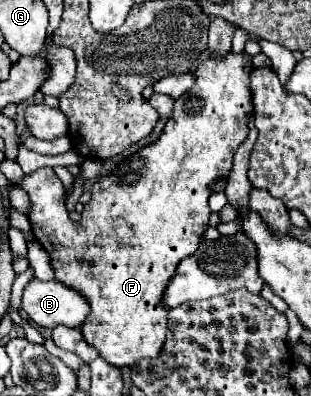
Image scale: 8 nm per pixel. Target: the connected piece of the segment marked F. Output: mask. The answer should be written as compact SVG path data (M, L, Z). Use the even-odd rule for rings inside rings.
M228 53L224 59L212 59L208 57L206 61L202 61L196 69L196 83L190 91L186 91L182 97L176 99L174 103L174 111L172 115L168 117L166 125L164 125L164 131L162 135L142 147L140 151L132 153L130 157L126 157L122 163L116 165L114 171L102 175L94 187L92 187L92 199L86 203L84 211L82 211L82 219L80 221L72 221L68 217L68 211L65 207L65 189L58 179L54 169L52 167L46 167L46 169L38 169L36 173L32 175L24 175L22 181L18 183L18 187L22 187L22 191L28 193L28 199L30 199L30 215L28 215L28 221L32 225L32 233L34 237L42 243L42 247L50 253L50 259L52 259L52 267L54 267L54 273L56 273L56 279L66 283L68 287L74 287L90 301L90 315L86 317L84 325L82 325L82 333L84 333L84 339L100 351L100 357L106 359L108 363L112 365L118 365L118 367L124 367L124 365L134 365L138 359L142 357L156 357L162 349L162 343L164 343L164 337L166 337L166 323L168 323L168 311L166 307L162 307L162 291L166 291L166 283L170 283L170 279L174 277L174 271L178 267L178 263L186 257L186 255L194 255L194 251L198 251L200 247L200 241L206 233L206 229L210 227L208 225L208 219L210 219L210 207L208 207L208 197L212 195L212 187L220 181L220 179L226 179L226 175L230 173L232 169L232 157L234 157L234 151L238 149L238 145L246 139L248 135L248 113L252 111L252 95L250 95L250 75L252 67L250 67L250 59L246 59L246 55L242 53Z

